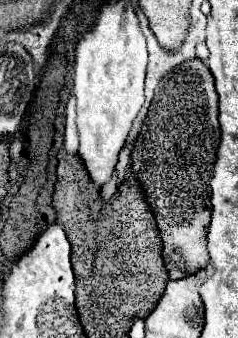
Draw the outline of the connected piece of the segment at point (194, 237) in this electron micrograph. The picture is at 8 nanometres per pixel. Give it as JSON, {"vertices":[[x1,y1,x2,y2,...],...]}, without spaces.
{"vertices":[[140,17,140,23,150,53,146,71,150,107,131,153,131,168,156,215,170,279,182,279,184,275,194,275,210,261,206,233,212,211,210,179,220,143,218,93,210,69,198,57,172,65,168,53,162,53,158,39,150,31,148,19]]}

